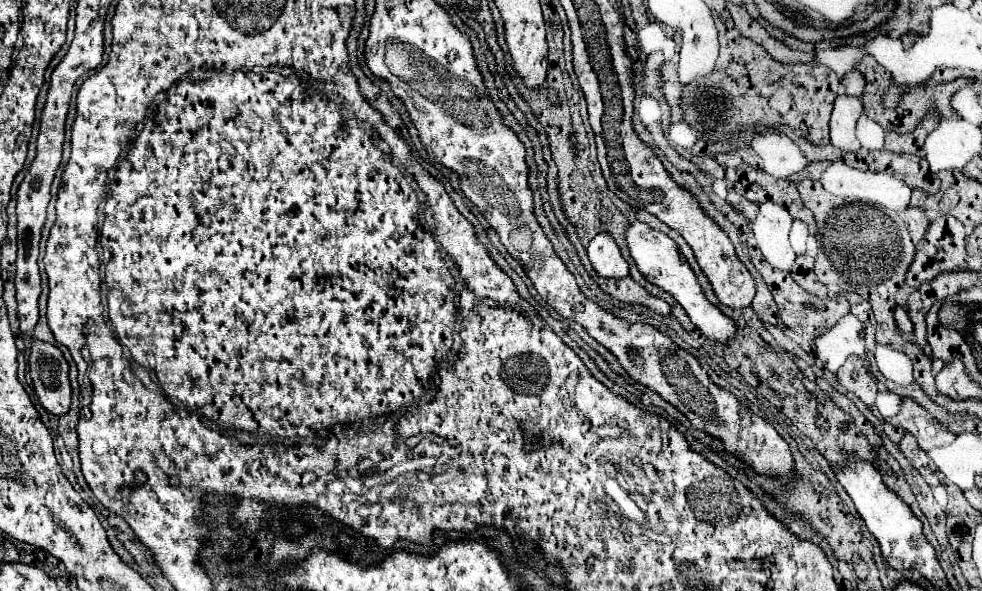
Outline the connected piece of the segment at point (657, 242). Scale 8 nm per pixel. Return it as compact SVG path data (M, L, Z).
M633 219L633 221L627 223L625 241L627 241L629 253L631 253L637 269L639 269L639 273L649 283L653 283L655 287L659 287L665 293L673 295L675 301L687 311L691 321L697 325L697 329L705 337L717 339L717 341L727 341L727 337L731 337L731 333L735 333L735 323L729 317L725 317L715 305L711 305L705 299L705 295L703 295L703 291L701 291L701 287L699 287L699 283L697 283L687 259L679 253L677 245L675 245L675 241L671 237L667 237L665 233L649 227L647 223L641 223L641 221Z

